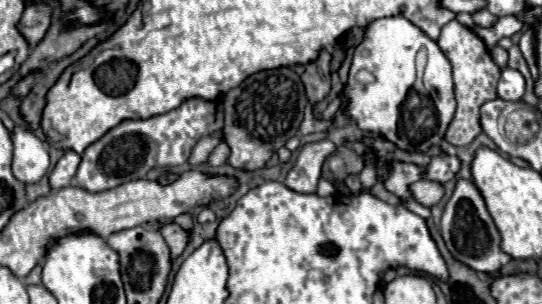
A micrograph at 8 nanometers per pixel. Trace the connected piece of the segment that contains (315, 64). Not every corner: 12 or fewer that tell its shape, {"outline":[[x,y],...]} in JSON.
{"outline":[[330,51],[296,65],[310,103],[330,91]]}

